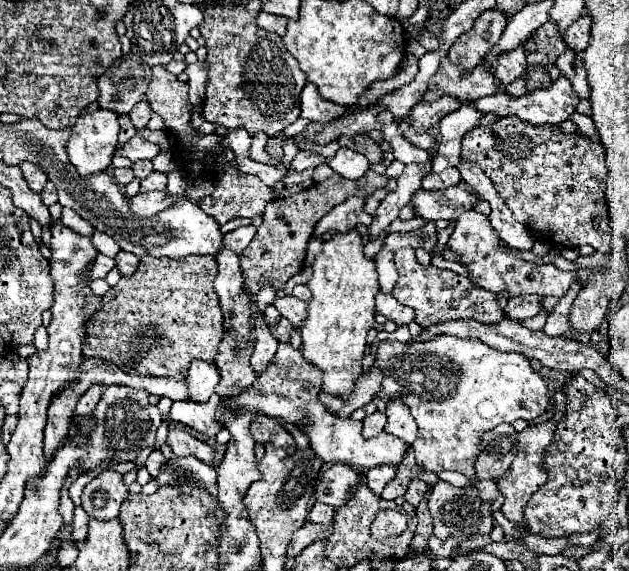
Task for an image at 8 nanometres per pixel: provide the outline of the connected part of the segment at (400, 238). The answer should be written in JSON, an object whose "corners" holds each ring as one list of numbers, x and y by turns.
{"corners":[[427,222,425,226,407,232,407,234,389,234,385,238,385,246,389,246,393,252,397,252,399,248,425,248,427,252,431,252,437,244,437,230,435,230,435,222]]}

